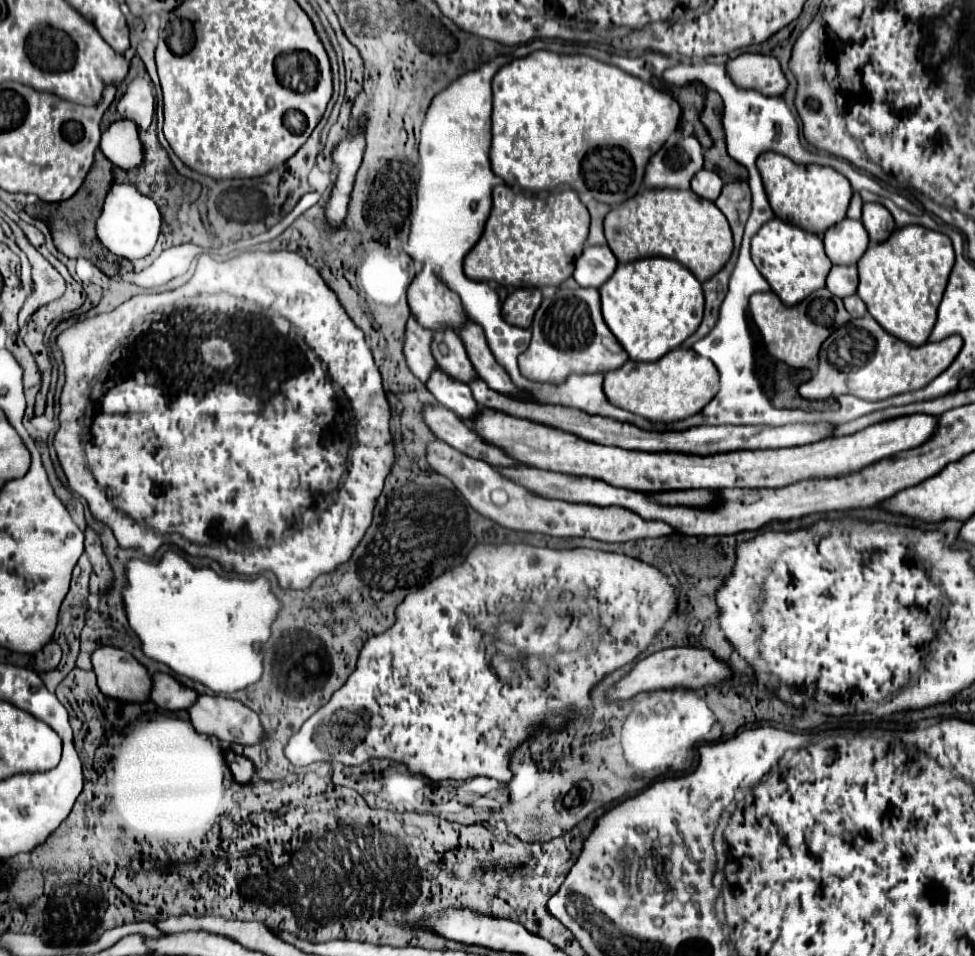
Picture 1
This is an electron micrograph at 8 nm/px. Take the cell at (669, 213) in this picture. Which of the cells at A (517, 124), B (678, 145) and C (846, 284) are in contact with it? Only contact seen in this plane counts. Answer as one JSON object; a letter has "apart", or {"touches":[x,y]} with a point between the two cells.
{"A":{"touches":[628,198]},"B":{"touches":[667,188]},"C":"apart"}

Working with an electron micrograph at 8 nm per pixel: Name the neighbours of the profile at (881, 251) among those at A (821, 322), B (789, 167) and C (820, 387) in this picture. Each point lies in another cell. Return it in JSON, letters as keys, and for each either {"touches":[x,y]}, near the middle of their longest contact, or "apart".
{"A":"apart","B":"apart","C":{"touches":[893,334]}}

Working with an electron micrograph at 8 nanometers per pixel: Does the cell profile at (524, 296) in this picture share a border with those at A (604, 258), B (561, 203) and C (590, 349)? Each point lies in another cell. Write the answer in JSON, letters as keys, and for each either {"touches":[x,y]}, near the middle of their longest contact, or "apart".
{"A":"apart","B":{"touches":[531,287]},"C":{"touches":[536,310]}}

